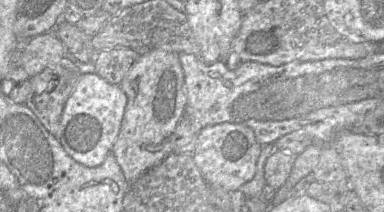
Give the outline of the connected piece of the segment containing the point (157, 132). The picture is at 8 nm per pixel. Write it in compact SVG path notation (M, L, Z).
M151 49L140 54L120 86L127 96L127 105L111 153L126 181L132 184L144 172L173 153L172 135L187 104L184 73L178 54L161 49Z

